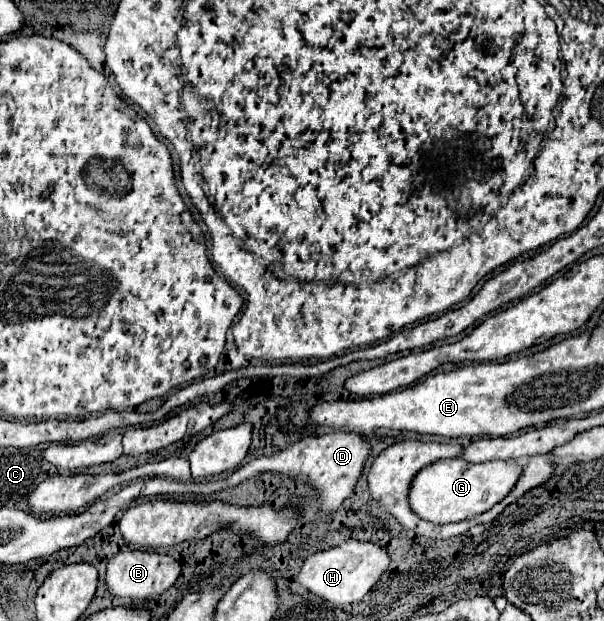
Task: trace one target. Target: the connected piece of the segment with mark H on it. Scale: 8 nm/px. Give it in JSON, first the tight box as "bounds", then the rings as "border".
{"bounds":[299,540,391,604],"border":[[[349,540],[345,544],[333,546],[329,550],[319,550],[317,554],[309,556],[301,568],[299,582],[313,594],[331,600],[333,604],[353,604],[361,602],[363,596],[373,588],[373,584],[377,584],[377,580],[389,568],[389,562],[391,558],[383,546],[377,546],[373,542]]]}

